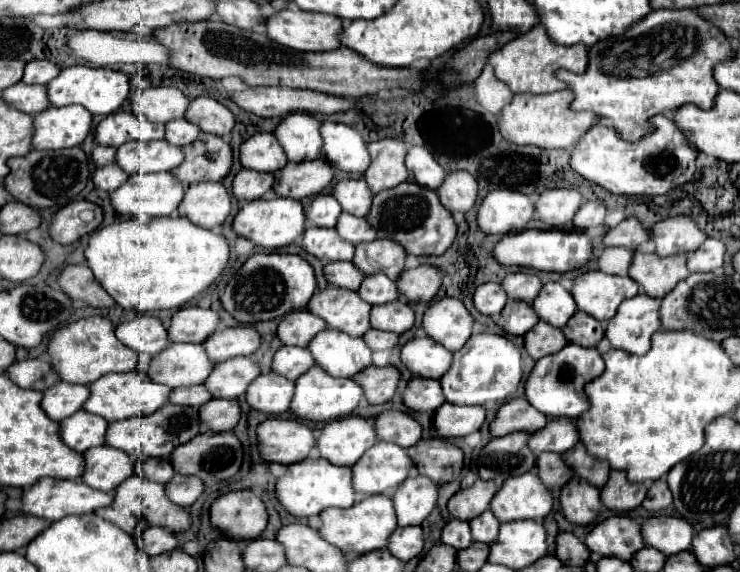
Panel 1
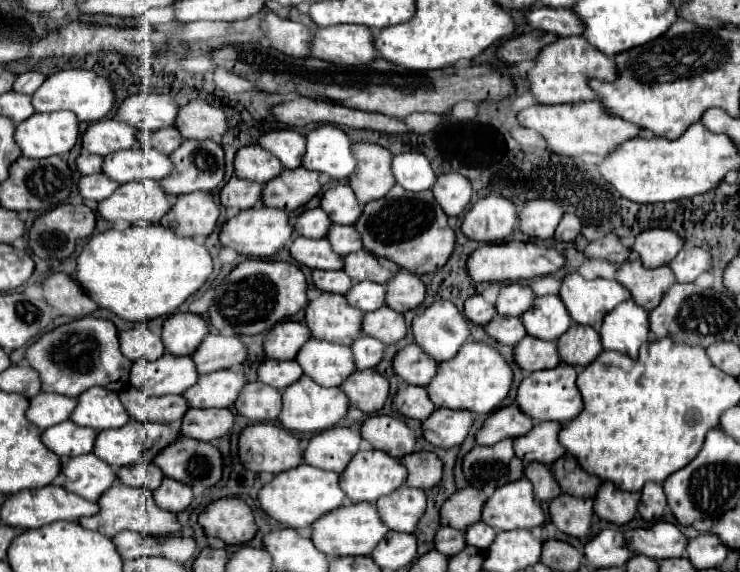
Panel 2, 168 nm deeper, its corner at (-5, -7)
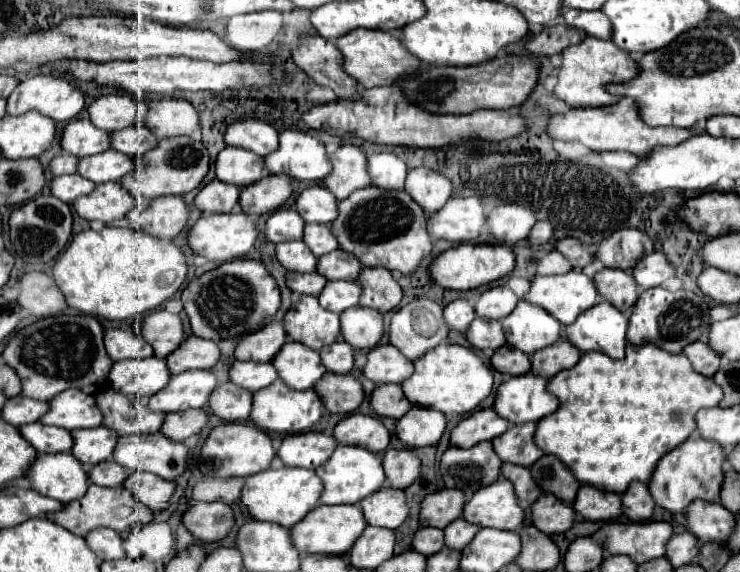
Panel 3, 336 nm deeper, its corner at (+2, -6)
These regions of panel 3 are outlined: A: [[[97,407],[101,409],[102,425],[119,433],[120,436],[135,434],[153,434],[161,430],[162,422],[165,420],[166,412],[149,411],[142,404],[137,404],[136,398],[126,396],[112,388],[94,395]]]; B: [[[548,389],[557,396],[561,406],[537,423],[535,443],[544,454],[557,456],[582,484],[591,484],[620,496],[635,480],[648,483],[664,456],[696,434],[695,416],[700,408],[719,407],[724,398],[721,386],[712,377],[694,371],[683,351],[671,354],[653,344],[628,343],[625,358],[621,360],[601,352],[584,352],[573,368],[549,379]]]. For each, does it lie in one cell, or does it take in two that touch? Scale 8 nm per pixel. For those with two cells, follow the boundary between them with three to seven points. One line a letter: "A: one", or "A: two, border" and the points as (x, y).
A: one
B: one

